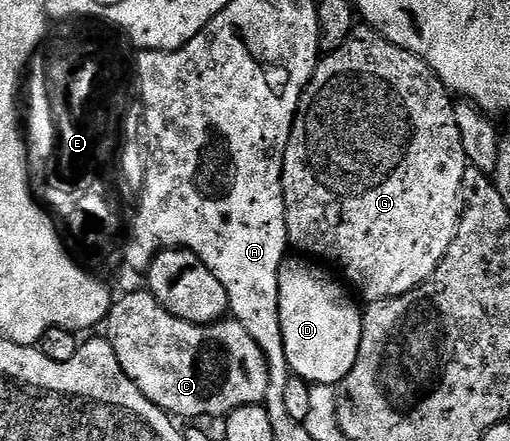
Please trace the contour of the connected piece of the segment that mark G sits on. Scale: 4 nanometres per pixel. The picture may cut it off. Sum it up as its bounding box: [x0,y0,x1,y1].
[283,27,468,301]

